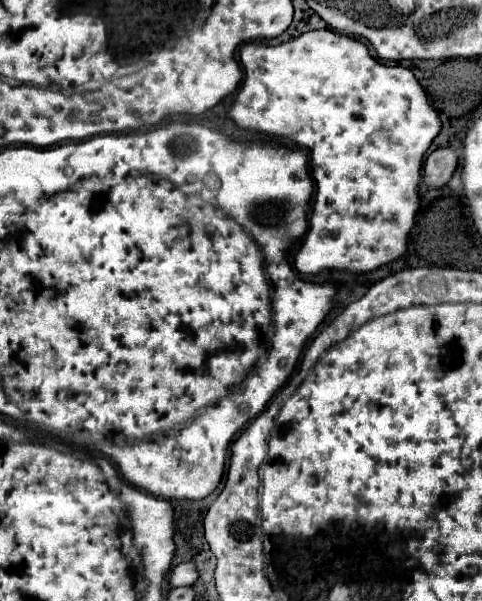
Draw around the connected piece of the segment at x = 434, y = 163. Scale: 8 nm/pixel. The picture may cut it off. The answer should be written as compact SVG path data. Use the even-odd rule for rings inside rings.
M456 146L434 150L424 162L424 182L436 188L448 184L458 166L458 158L460 158L460 148Z

